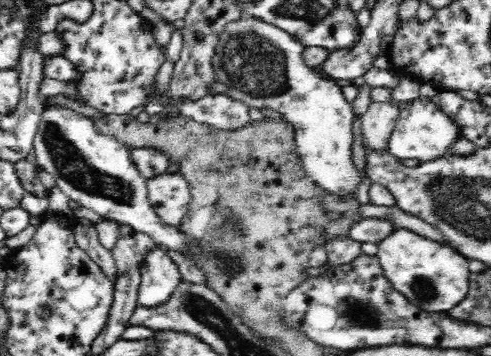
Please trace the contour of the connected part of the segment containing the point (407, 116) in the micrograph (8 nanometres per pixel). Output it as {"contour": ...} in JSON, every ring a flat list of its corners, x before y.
{"contour":[[419,96,405,104,400,111,393,131,388,141,388,152,402,159,419,159,419,161,431,161,447,155,446,149,455,139,461,138,458,126,443,113,437,105,429,101,428,97]]}

